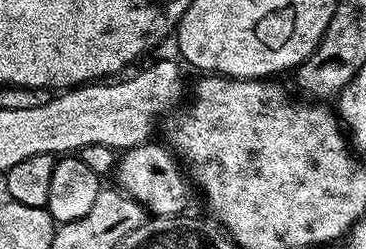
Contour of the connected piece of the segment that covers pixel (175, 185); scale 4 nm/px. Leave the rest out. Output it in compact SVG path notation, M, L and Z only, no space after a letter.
M150 141L131 147L117 160L116 186L135 201L139 201L153 217L180 215L188 212L189 198L195 195L195 187L180 159L164 142Z

